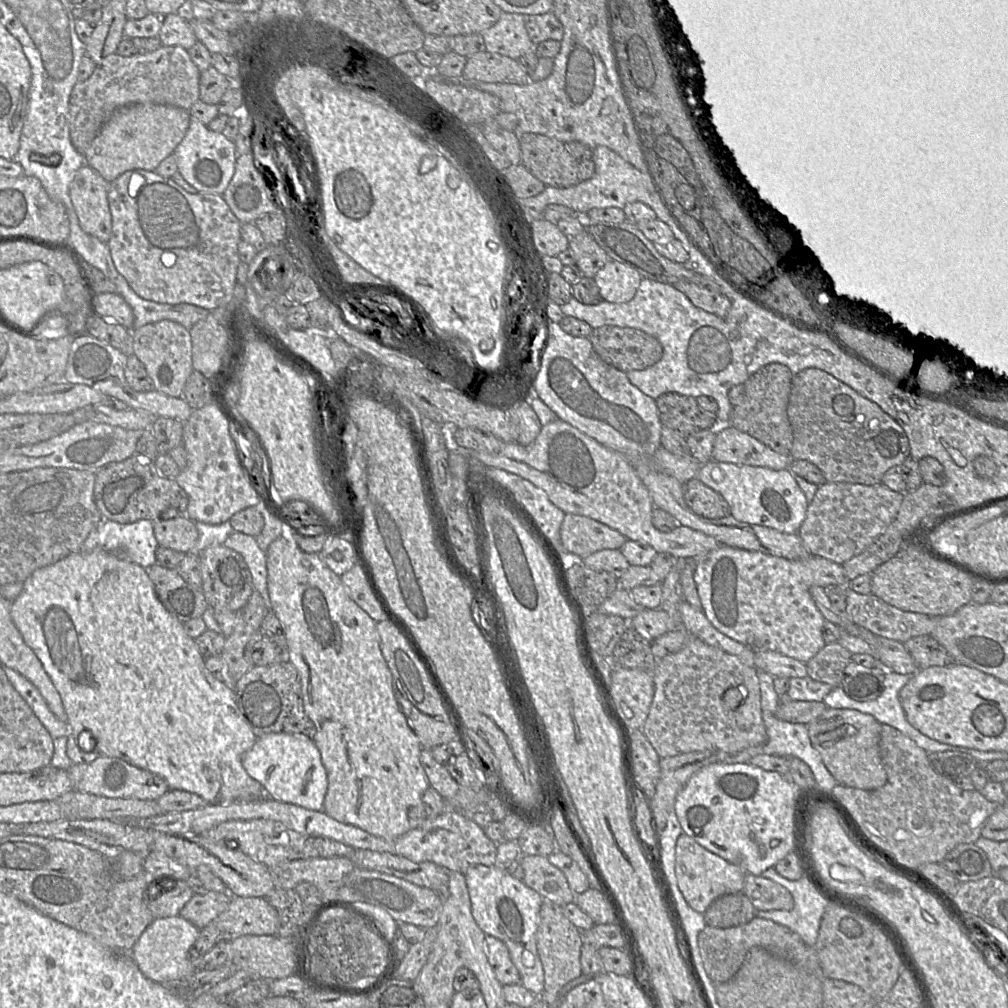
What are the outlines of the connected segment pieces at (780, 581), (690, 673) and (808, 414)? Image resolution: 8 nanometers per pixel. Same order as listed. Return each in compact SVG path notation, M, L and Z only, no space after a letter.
M719 545L697 559L694 582L701 609L720 632L753 650L776 651L806 664L826 645L822 636L825 618L810 595L810 587L847 585L849 580L842 564L820 556L788 560Z
M687 634L687 642L680 651L656 659L654 687L654 697L642 732L660 758L694 751L722 751L736 755L767 740L757 668L745 665L737 656L708 645L695 636Z
M805 369L793 376L788 417L793 430L791 459L813 463L822 471L826 482L878 484L890 468L901 466L911 456L908 437L891 416L876 403L820 369Z

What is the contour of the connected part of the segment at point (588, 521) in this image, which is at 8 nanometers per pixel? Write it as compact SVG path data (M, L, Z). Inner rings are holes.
M566 513L560 527L560 540L569 559L581 560L600 550L619 549L627 538L590 517Z

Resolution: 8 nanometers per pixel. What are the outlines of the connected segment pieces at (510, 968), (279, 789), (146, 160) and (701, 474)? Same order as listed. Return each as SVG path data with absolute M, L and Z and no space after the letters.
M485 935L485 948L488 962L501 985L521 984L521 977L511 961L506 945L490 935Z
M286 733L263 735L243 755L242 765L248 775L263 786L269 798L309 810L323 811L328 788L327 772L319 749L307 736Z
M134 104L117 109L84 153L85 163L108 183L126 171L154 171L184 138L189 110L161 104Z
M710 460L702 464L696 477L723 496L730 506L730 515L738 521L792 534L798 532L805 519L808 503L790 469L773 470Z

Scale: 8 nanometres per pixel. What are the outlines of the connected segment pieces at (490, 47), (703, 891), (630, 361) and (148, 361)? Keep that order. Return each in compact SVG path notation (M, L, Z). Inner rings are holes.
M503 12L496 24L481 33L487 52L497 53L513 60L534 51L525 27L529 15Z
M683 832L676 842L675 874L678 887L687 903L703 914L717 898L742 892L746 873L740 867L708 851Z
M602 326L592 330L589 340L602 360L625 373L647 369L663 356L661 343L635 328Z
M171 320L146 324L132 332L133 354L144 364L154 389L171 397L182 397L184 385L193 371L192 342L188 329Z

